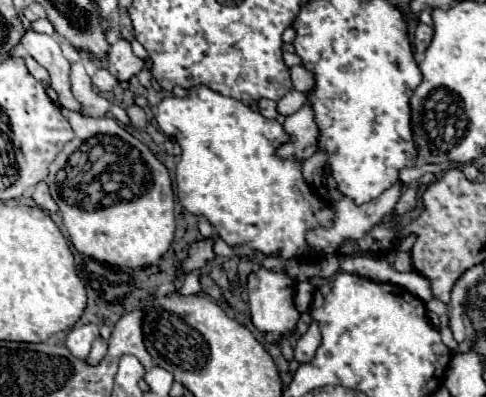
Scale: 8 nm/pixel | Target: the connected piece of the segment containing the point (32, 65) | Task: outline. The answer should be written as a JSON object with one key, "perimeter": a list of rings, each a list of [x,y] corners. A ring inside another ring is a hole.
{"perimeter":[[[24,54],[24,60],[26,60],[26,66],[28,66],[28,72],[30,72],[36,80],[40,80],[42,84],[48,84],[48,82],[50,82],[50,74],[48,74],[48,70],[42,68],[32,56]]]}

